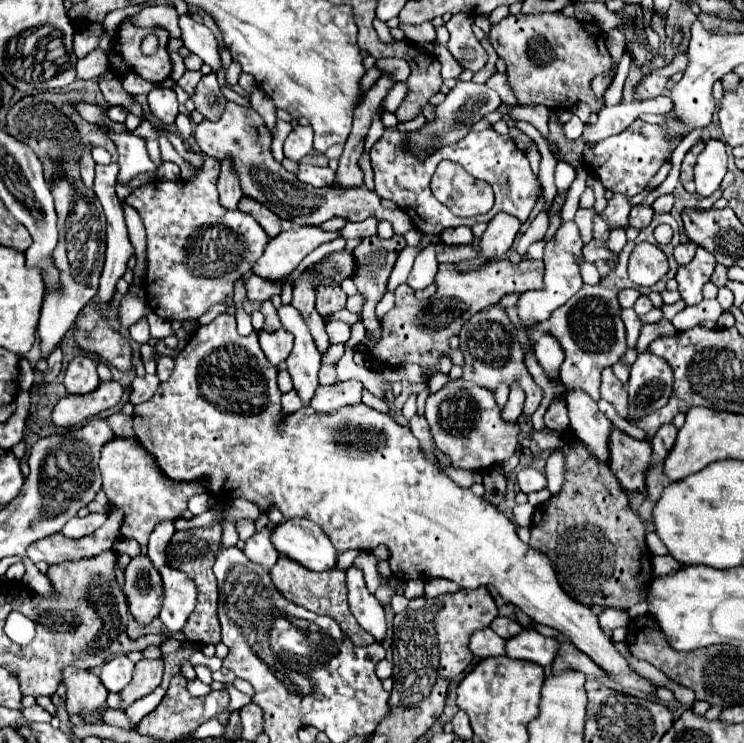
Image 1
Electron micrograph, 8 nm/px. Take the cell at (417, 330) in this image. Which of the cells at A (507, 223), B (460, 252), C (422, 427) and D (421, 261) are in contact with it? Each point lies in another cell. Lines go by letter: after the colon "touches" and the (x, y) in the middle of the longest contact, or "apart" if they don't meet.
A: touches (480, 266)
B: touches (447, 262)
C: apart
D: touches (410, 286)

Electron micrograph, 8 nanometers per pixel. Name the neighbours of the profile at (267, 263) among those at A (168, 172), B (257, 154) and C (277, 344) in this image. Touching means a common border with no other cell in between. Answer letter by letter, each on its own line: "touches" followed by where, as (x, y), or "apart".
A: apart
B: touches (302, 224)
C: apart

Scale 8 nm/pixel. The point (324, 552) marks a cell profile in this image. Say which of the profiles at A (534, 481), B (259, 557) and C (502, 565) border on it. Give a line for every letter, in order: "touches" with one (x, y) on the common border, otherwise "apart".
A: apart
B: touches (273, 543)
C: touches (320, 527)

